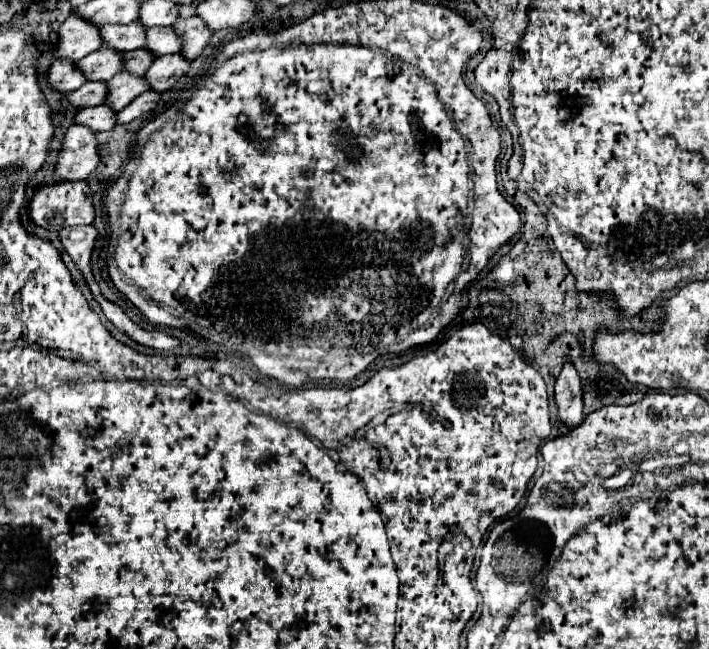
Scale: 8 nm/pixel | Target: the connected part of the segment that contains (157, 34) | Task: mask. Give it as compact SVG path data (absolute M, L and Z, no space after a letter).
M153 26L153 28L147 30L145 48L151 50L153 54L161 56L161 54L177 54L177 52L181 52L183 44L181 44L181 36L177 36L173 26Z

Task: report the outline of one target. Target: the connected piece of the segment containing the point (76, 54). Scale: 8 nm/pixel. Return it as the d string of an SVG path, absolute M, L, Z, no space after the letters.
M71 12L71 16L61 24L59 30L59 46L55 48L57 58L73 58L81 60L85 54L97 50L103 42L99 34L99 26L87 22L79 12Z

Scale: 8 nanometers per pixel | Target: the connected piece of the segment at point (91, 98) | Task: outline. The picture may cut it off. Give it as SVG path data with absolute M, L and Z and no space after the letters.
M87 82L85 86L81 86L75 92L69 92L67 98L71 100L73 106L77 108L87 108L87 106L97 106L103 104L107 98L107 82Z

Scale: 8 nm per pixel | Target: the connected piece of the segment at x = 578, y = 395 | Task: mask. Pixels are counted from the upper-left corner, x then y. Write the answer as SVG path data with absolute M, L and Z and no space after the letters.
M565 360L561 374L555 384L555 402L559 410L559 418L569 426L577 426L583 420L583 388L577 368L571 360Z

